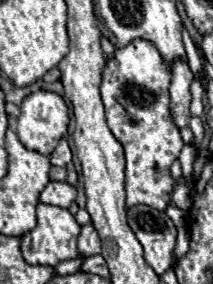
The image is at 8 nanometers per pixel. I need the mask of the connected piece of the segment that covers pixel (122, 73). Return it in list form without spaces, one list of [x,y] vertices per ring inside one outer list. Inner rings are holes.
[[[138,39],[128,47],[116,49],[114,59],[106,61],[102,79],[102,101],[106,107],[106,119],[110,131],[122,143],[126,153],[126,205],[148,205],[164,211],[174,179],[170,175],[172,161],[180,155],[182,137],[176,127],[172,127],[168,111],[168,87],[170,71],[160,59],[160,53],[152,43]]]

